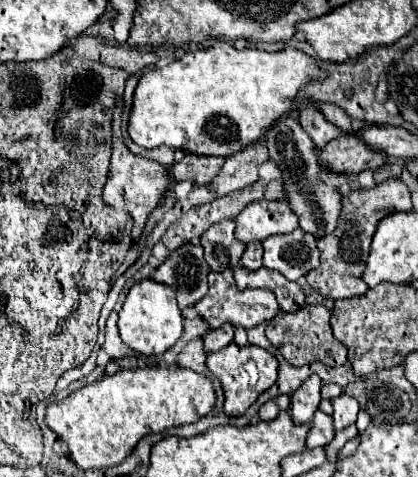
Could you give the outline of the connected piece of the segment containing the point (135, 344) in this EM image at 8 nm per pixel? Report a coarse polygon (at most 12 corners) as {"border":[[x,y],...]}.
{"border":[[136,282],[120,310],[124,344],[164,354],[182,336],[174,292]]}

